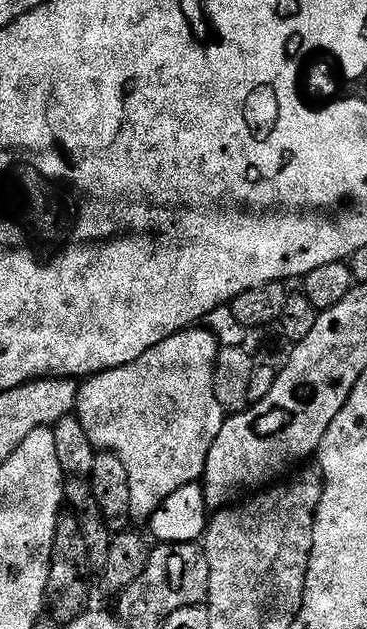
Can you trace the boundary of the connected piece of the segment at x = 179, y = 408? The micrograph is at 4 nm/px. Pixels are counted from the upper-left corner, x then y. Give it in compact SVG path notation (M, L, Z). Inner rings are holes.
M204 327L184 329L180 333L170 335L170 339L162 339L162 343L158 343L158 347L150 347L150 351L146 351L146 355L142 355L142 359L138 359L134 363L114 367L105 373L92 374L80 385L78 391L78 403L74 415L82 423L90 443L96 450L113 453L118 455L118 459L122 459L123 465L126 466L126 475L130 475L130 503L132 504L132 516L137 522L139 520L147 522L151 518L152 512L162 503L162 499L166 499L166 495L174 495L174 491L178 491L178 487L186 487L203 478L207 455L210 454L210 449L214 446L214 441L218 438L218 433L226 418L222 403L218 403L218 399L214 395L214 367L216 366L216 356L220 353L222 345L221 342L216 342L216 337L210 330L200 328Z

